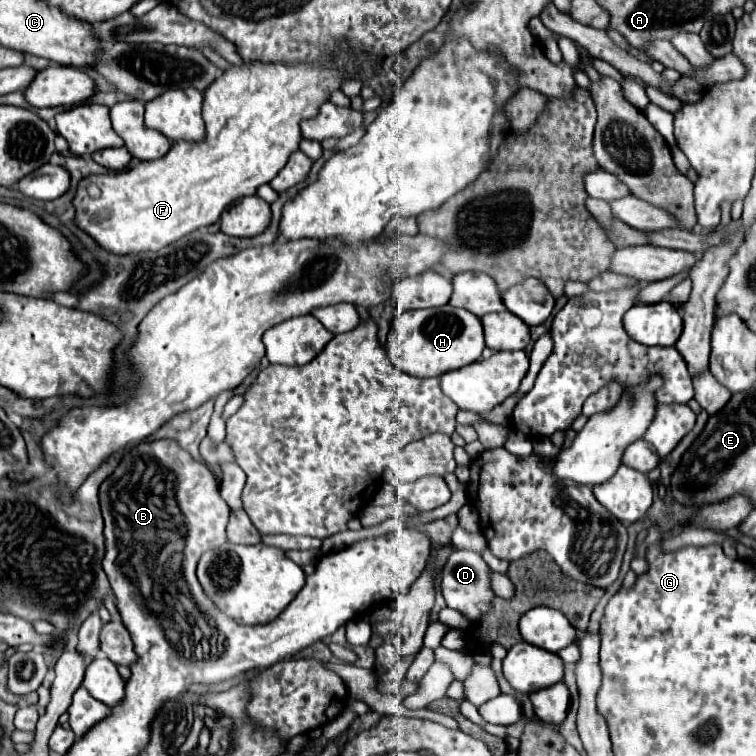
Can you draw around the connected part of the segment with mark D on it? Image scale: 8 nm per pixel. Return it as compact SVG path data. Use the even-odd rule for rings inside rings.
M455 550L441 572L441 590L449 608L465 614L465 618L471 622L477 622L477 618L489 610L489 602L495 598L495 592L491 588L491 568L479 554Z

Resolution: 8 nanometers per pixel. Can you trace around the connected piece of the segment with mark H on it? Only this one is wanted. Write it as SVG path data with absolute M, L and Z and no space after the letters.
M396 304L393 310L387 354L391 362L405 374L417 378L441 376L445 372L477 362L481 358L483 348L485 342L481 320L463 308L453 308L445 304L427 310L401 310Z

